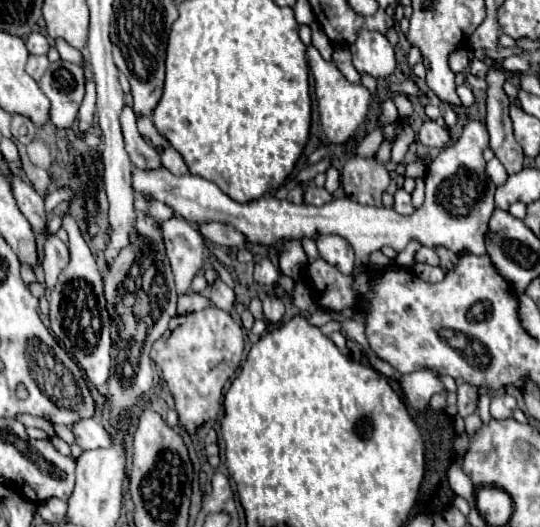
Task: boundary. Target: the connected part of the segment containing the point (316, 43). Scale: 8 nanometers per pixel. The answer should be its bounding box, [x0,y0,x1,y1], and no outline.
[311,21,333,61]

